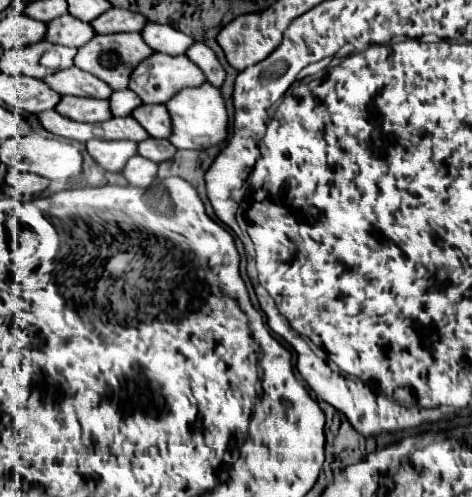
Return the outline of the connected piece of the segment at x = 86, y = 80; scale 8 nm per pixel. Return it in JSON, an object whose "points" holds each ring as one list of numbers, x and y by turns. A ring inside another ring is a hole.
{"points":[[69,67,63,71,57,71,55,75,49,75,43,79,51,89,55,89,59,95,77,95,77,97,97,97,97,99,109,99,113,89,107,87,101,79,95,79,95,75,85,73,79,67]]}

